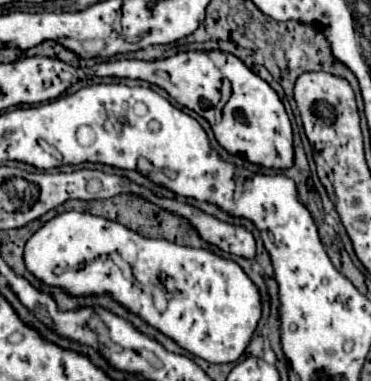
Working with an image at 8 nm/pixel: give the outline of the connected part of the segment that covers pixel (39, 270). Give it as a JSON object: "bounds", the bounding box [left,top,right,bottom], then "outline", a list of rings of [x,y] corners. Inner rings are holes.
{"bounds":[24,213,260,363],"outline":[[[62,213],[54,219],[50,219],[44,227],[40,227],[24,247],[24,265],[26,271],[30,271],[42,285],[48,287],[60,287],[72,297],[92,297],[92,295],[110,295],[114,301],[118,301],[124,309],[144,319],[148,325],[156,327],[160,333],[176,341],[182,349],[188,353],[202,357],[209,363],[231,363],[242,357],[244,343],[250,343],[250,337],[258,325],[260,319],[260,301],[258,301],[258,289],[248,279],[248,275],[236,265],[234,261],[228,261],[224,257],[214,255],[212,251],[198,251],[192,247],[180,247],[176,243],[168,243],[164,239],[144,239],[138,233],[122,227],[120,223],[108,221],[104,217],[82,217],[84,213]],[[110,253],[118,253],[134,273],[134,279],[140,285],[160,285],[162,291],[168,297],[166,309],[160,313],[154,307],[152,295],[144,293],[138,285],[124,279],[116,263],[110,259]]]}

